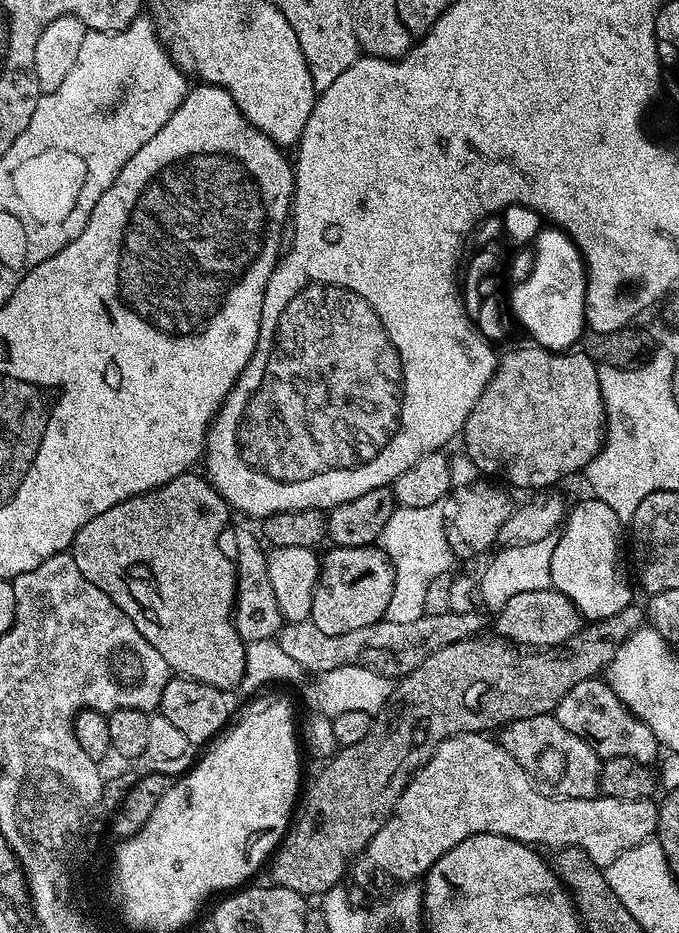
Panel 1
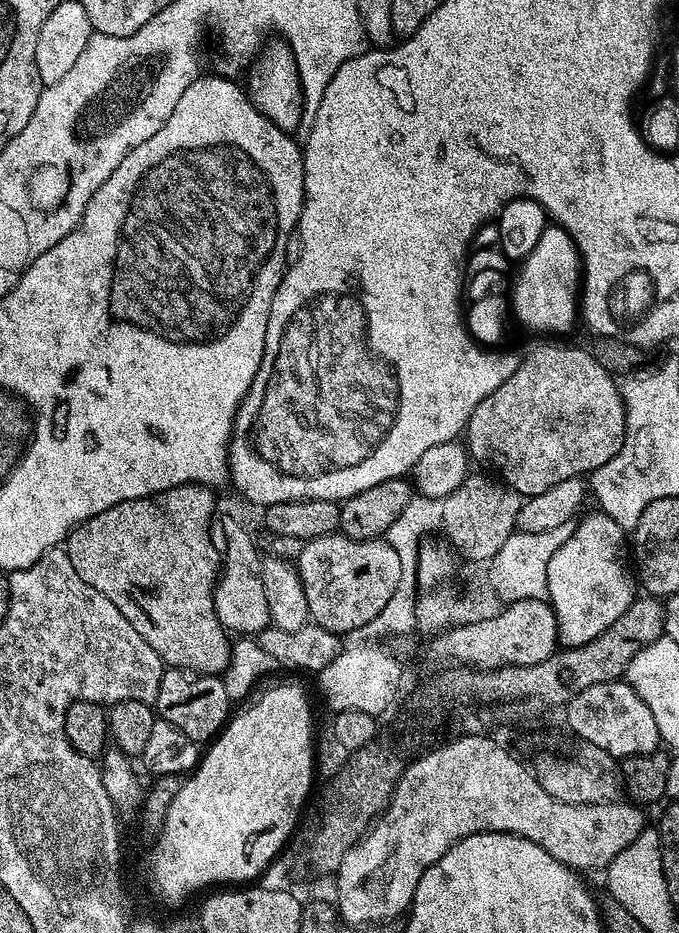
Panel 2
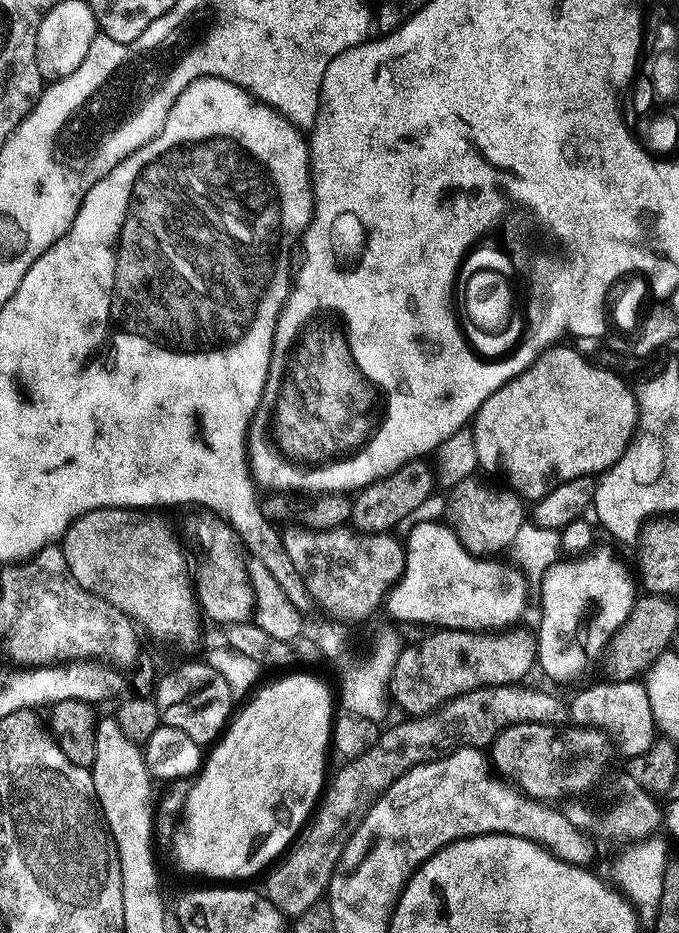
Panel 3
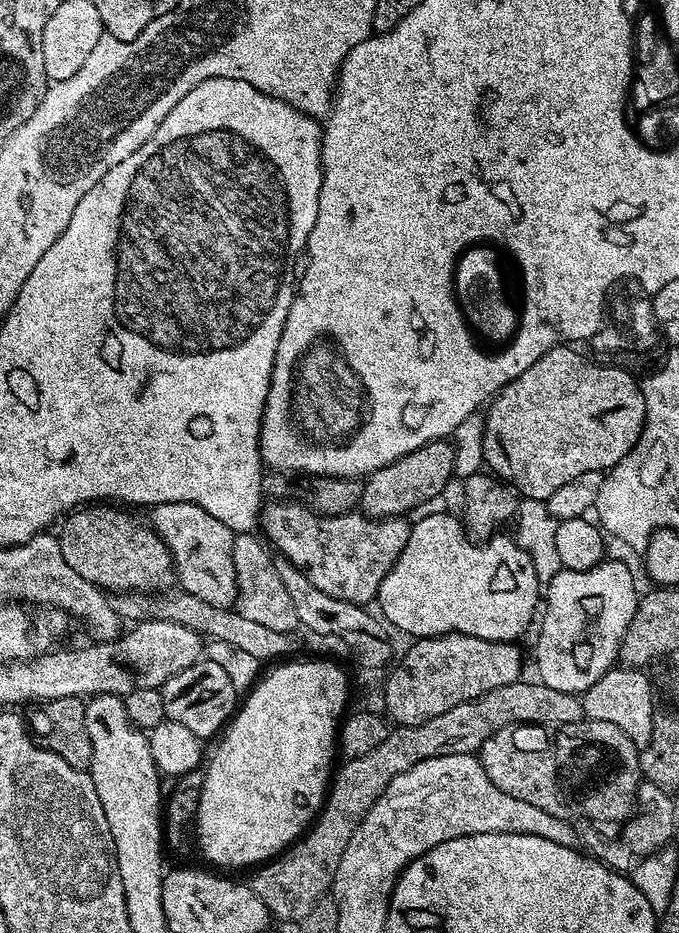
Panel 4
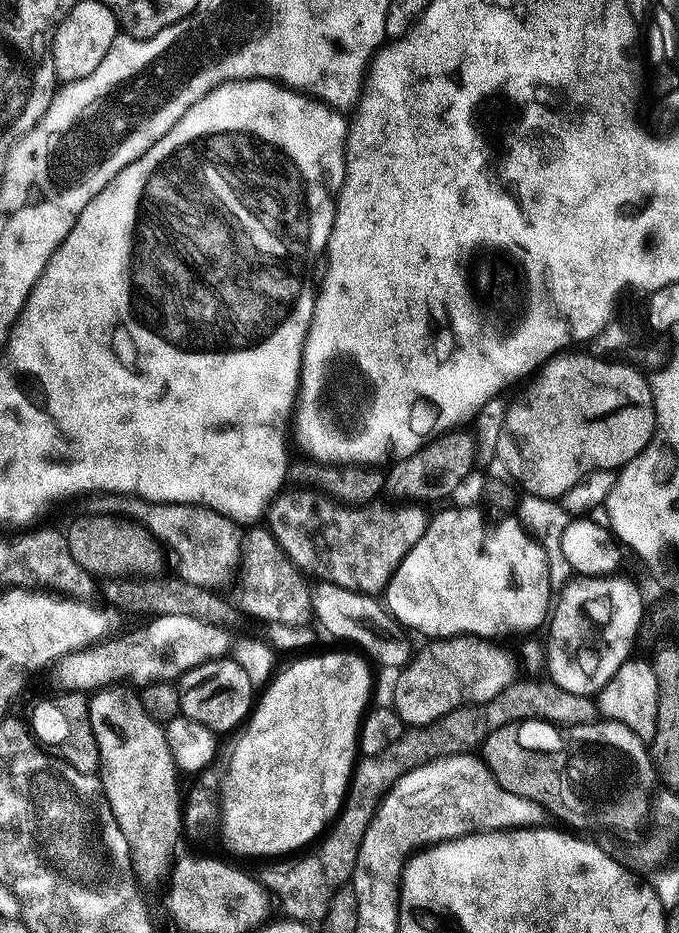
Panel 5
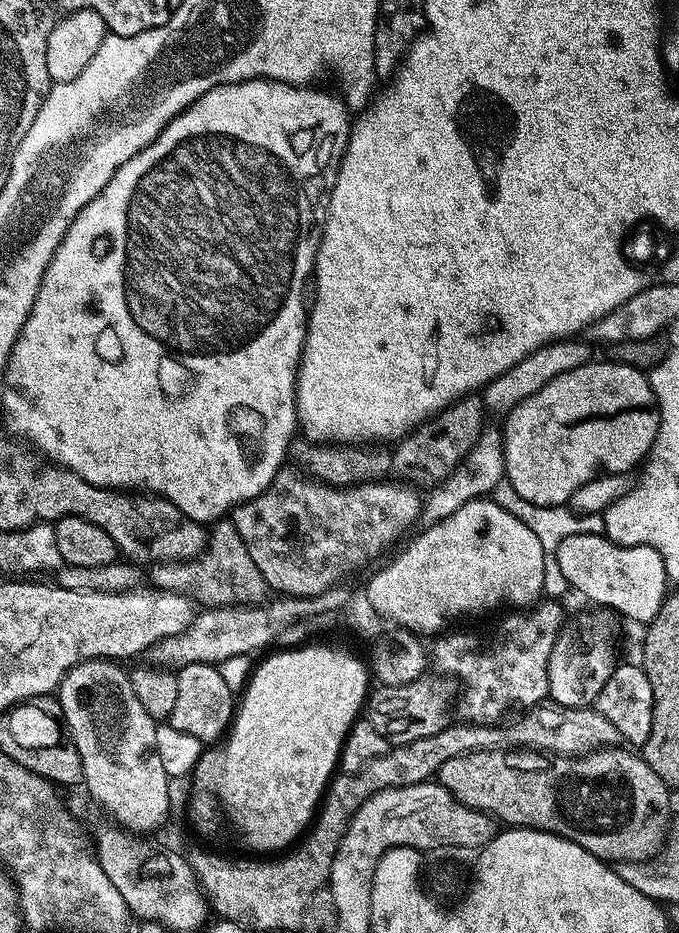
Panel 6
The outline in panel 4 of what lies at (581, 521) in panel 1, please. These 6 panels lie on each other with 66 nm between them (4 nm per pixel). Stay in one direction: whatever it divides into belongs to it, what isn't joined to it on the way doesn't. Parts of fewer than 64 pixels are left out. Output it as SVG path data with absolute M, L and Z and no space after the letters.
M610 558L590 569L561 570L547 585L546 600L547 596L548 609L536 644L539 679L556 690L583 694L617 663L620 643L638 603L632 572L622 561Z

